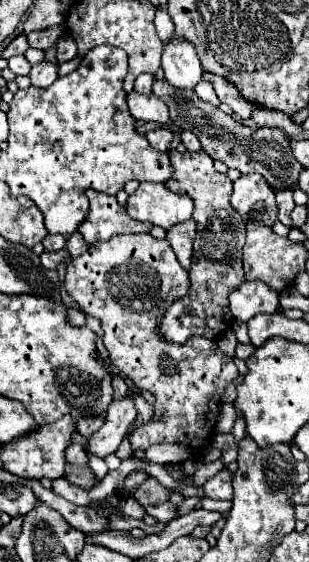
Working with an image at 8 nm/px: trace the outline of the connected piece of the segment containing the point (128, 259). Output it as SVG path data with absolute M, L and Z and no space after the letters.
M121 234L111 240L95 242L87 248L85 254L73 258L65 270L65 290L67 294L81 306L81 310L89 316L99 318L105 336L103 344L109 352L111 362L119 368L121 374L129 376L139 390L149 390L155 394L155 412L153 420L145 426L139 426L131 434L131 446L135 450L147 450L151 444L187 444L193 452L199 452L207 446L207 436L213 434L217 416L221 412L219 400L229 382L233 382L239 372L231 358L227 358L213 340L205 338L189 338L189 342L167 344L157 336L157 324L161 322L167 306L189 292L189 276L183 270L169 246L167 240L157 240L151 234Z

